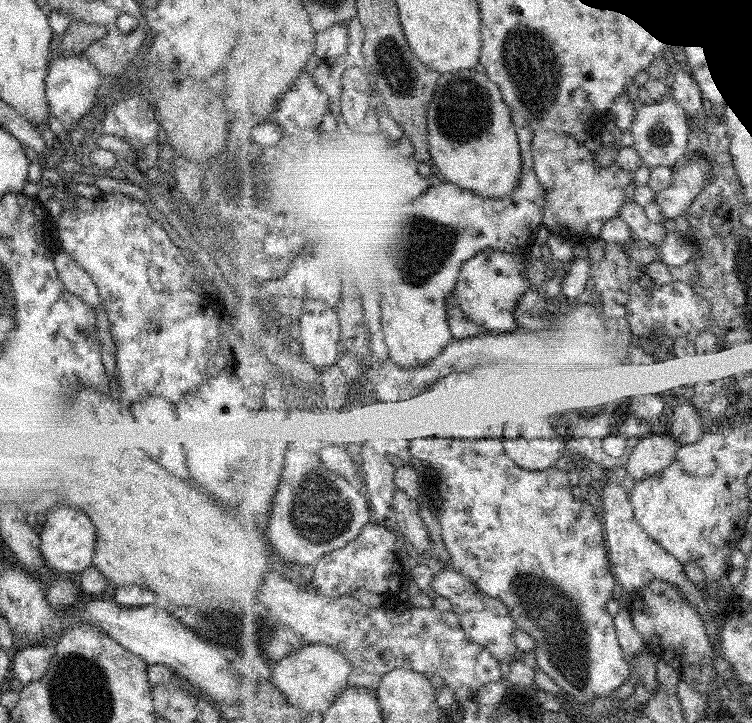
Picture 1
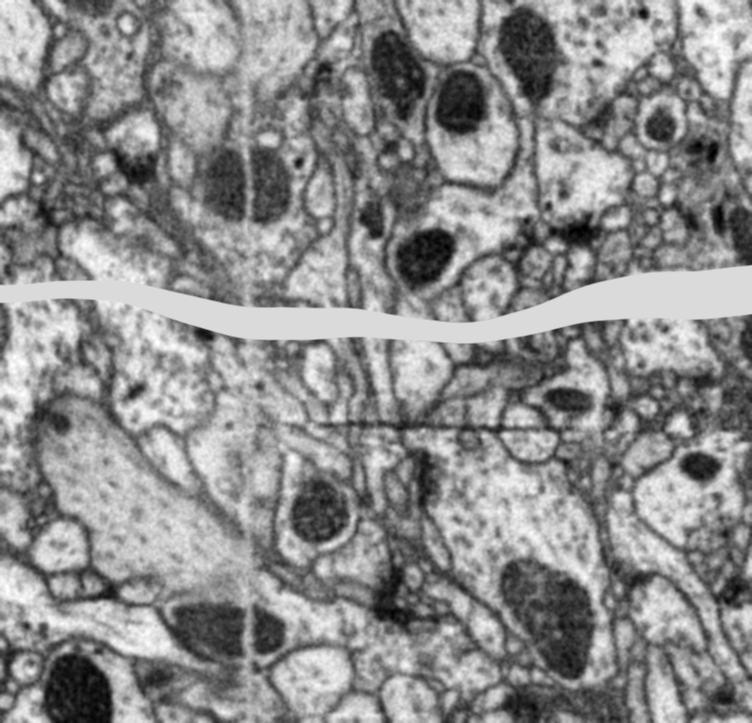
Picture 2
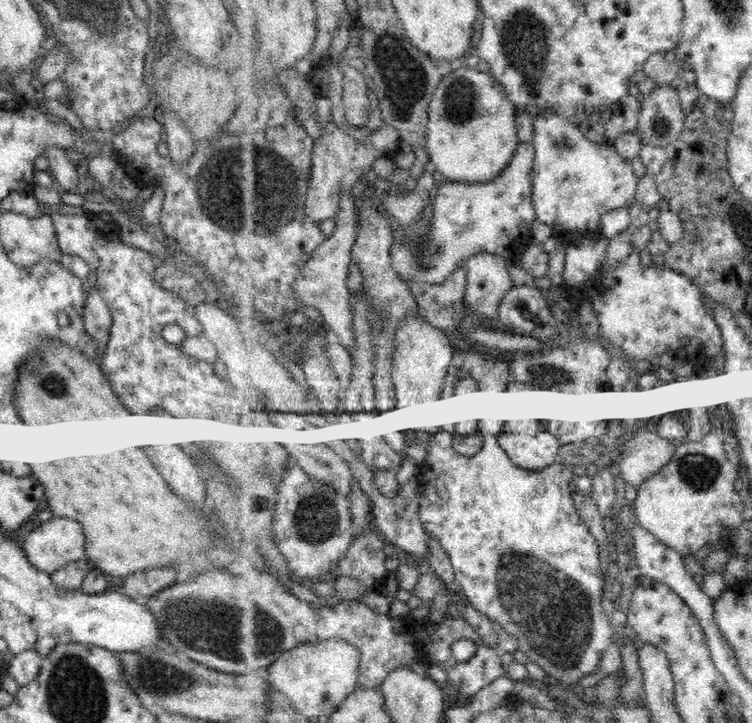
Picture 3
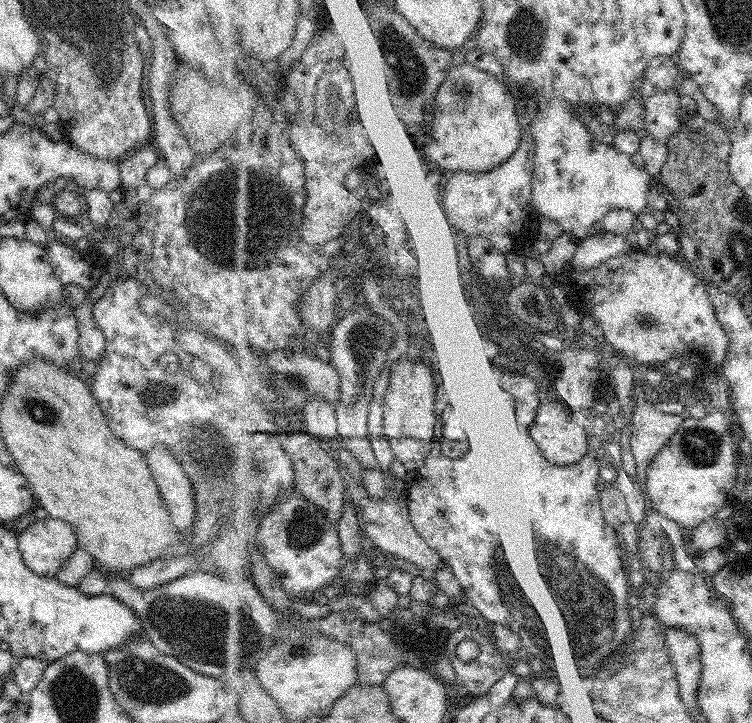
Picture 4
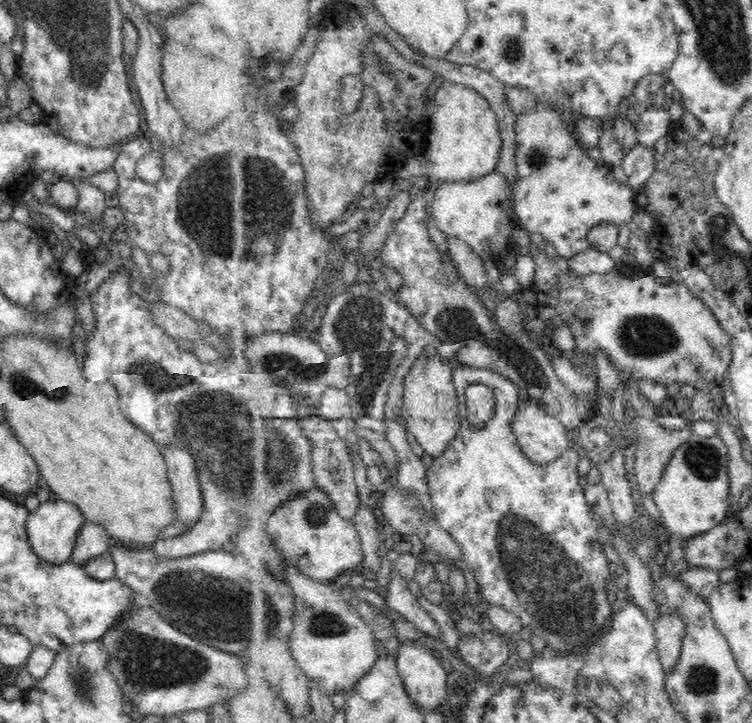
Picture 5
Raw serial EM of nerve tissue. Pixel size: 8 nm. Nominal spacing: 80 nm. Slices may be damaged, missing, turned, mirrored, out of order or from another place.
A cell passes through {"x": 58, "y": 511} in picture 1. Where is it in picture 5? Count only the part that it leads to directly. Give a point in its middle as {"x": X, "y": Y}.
{"x": 50, "y": 529}

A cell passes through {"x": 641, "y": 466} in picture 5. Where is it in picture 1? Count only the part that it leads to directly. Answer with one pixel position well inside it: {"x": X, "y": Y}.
{"x": 656, "y": 454}

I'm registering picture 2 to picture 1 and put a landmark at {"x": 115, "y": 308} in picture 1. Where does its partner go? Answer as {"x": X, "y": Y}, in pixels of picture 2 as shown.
{"x": 116, "y": 329}

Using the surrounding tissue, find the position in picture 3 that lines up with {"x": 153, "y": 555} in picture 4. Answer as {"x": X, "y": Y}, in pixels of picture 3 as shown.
{"x": 158, "y": 552}

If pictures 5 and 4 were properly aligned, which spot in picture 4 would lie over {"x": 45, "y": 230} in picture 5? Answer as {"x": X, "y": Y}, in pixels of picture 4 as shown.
{"x": 50, "y": 243}

